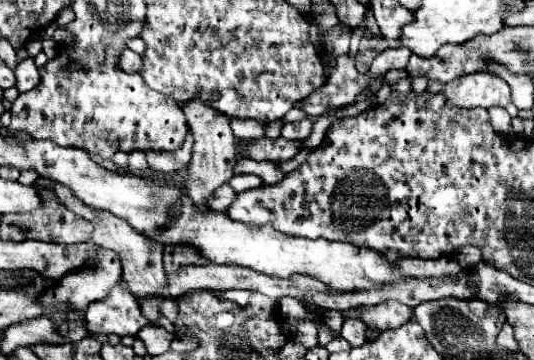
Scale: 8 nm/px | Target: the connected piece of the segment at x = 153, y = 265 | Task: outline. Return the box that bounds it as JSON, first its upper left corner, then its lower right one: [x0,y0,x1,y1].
[36,179,166,319]

